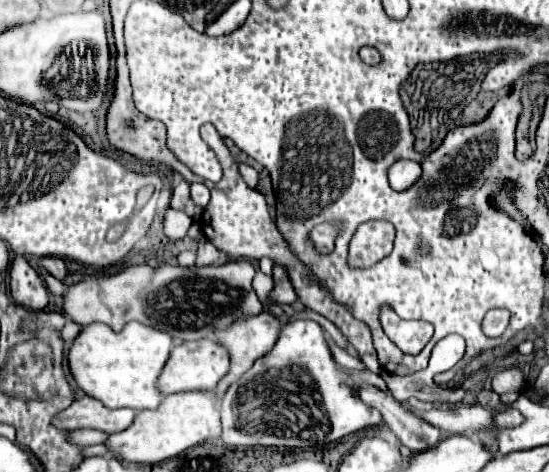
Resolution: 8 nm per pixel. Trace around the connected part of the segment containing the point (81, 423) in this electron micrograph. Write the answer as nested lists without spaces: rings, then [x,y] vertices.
[[[79,397],[67,411],[61,411],[53,421],[57,427],[67,429],[101,429],[107,433],[125,431],[135,419],[133,409],[109,409],[91,397]]]

